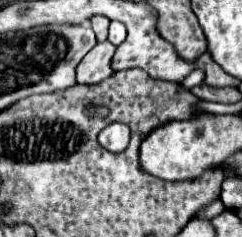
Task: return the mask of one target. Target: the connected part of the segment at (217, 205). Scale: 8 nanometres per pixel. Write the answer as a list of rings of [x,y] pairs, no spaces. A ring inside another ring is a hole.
[[[216,199],[216,201],[208,203],[204,209],[200,209],[194,217],[196,217],[196,219],[206,219],[206,221],[212,221],[212,219],[214,219],[214,217],[218,217],[224,209],[226,209],[226,207],[224,207],[224,203],[222,203],[220,199]]]

